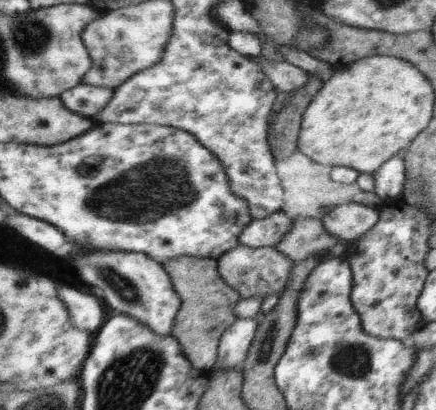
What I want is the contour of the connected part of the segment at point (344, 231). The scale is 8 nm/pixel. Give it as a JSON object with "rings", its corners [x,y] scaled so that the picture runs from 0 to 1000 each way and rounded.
{"rings":[[[798,493],[750,507],[736,539],[757,571],[780,578],[796,598],[819,593],[823,580],[869,544],[872,529],[856,507]]]}

